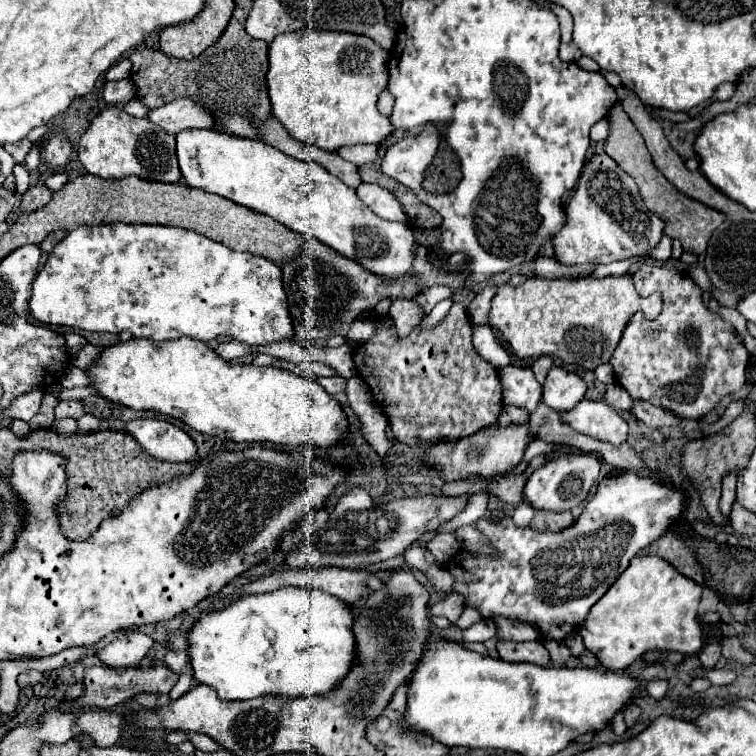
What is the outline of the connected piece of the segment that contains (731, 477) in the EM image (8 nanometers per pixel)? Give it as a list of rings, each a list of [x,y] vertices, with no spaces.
[[[728,472],[726,478],[722,478],[720,512],[722,512],[722,514],[730,514],[734,500],[736,500],[736,472]]]

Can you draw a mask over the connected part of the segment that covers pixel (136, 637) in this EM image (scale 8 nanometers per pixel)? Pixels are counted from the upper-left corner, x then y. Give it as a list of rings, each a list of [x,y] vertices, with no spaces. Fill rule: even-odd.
[[[128,632],[110,644],[106,644],[102,650],[96,652],[102,664],[110,668],[130,668],[138,666],[140,660],[150,652],[154,646],[154,640],[140,632]]]

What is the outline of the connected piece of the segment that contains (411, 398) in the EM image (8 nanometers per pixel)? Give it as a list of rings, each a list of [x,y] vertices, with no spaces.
[[[458,302],[432,330],[416,326],[404,338],[392,328],[392,320],[384,318],[370,340],[354,348],[354,366],[388,416],[394,436],[414,450],[498,422],[502,410],[498,370],[474,350],[472,324]]]

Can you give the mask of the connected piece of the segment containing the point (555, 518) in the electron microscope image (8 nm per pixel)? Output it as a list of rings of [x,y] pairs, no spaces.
[[[536,512],[530,528],[532,530],[550,530],[550,532],[560,532],[564,528],[570,528],[574,524],[572,512]]]

